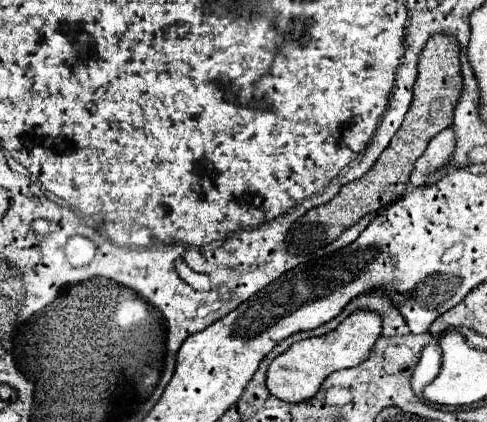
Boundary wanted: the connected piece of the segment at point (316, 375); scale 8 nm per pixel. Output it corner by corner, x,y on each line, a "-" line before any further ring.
357,310
345,322
341,322
333,332
319,338
295,342
289,350
277,356
267,370
267,388
279,400
293,404
305,402
307,396
315,396
315,392
329,374
343,368
353,368
363,360
367,360
379,336
381,336
381,316
375,312

